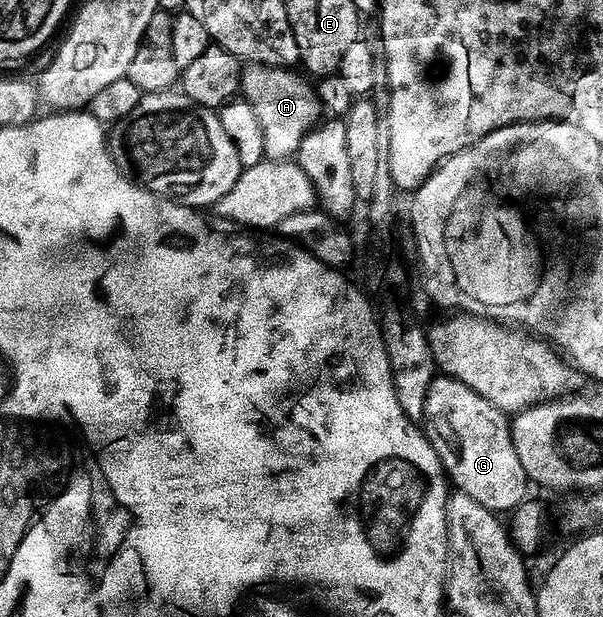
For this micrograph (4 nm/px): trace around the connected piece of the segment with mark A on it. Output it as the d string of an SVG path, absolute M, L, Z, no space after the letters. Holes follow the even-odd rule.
M243 55L238 61L236 92L251 112L260 120L264 132L264 152L270 160L290 160L298 153L300 140L307 130L327 113L317 89L317 79L303 68L276 66L254 55ZM322 114L322 115L321 115Z

